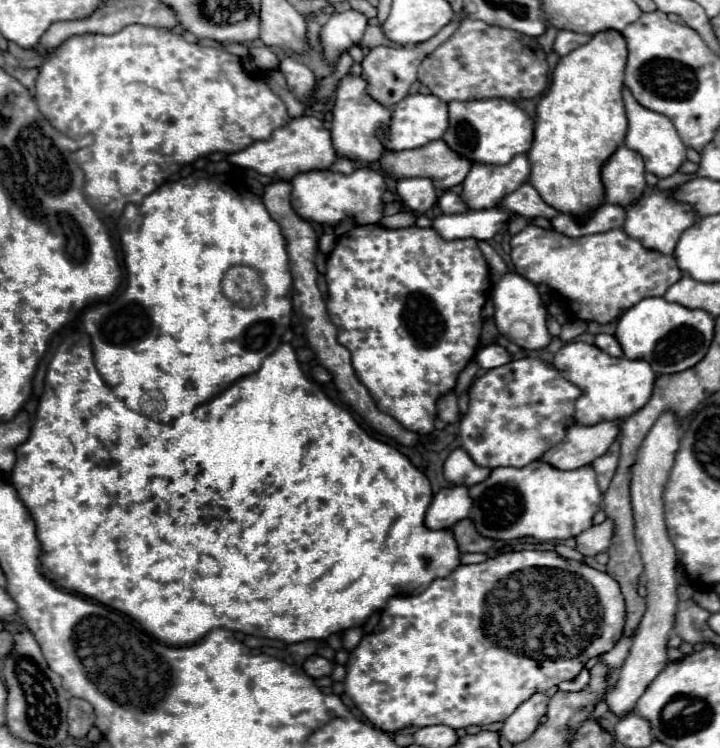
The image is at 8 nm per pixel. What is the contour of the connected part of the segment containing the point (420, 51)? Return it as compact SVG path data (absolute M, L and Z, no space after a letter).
M455 18L453 22L449 22L437 36L433 36L427 42L415 44L415 46L403 46L403 48L387 48L387 46L379 46L379 48L371 48L369 54L363 58L361 62L361 76L367 82L367 94L383 104L383 106L393 106L399 100L403 100L411 88L411 84L417 80L417 68L421 64L421 60L431 54L441 42L445 42L459 26L459 20Z

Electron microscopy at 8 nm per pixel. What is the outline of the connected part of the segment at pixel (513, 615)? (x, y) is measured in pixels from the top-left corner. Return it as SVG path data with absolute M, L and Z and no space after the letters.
M523 550L523 552L507 552L495 558L489 558L481 564L457 566L447 578L435 580L423 594L415 596L395 596L389 600L387 608L381 614L379 624L371 634L365 634L363 640L351 650L351 656L345 664L347 676L343 680L345 694L353 698L355 706L363 712L363 716L383 732L397 732L407 726L433 726L445 724L451 728L467 728L471 724L489 726L493 722L503 722L515 708L531 698L535 692L547 692L551 686L557 686L563 680L573 680L589 658L609 652L623 634L625 624L625 602L619 590L619 584L605 572L589 568L583 562L567 560L557 552L541 552L541 550Z

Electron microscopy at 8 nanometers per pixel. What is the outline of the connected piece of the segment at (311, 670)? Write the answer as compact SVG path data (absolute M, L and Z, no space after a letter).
M309 656L305 662L303 662L303 672L311 678L323 678L323 676L329 676L333 670L333 662L329 662L327 658L323 656Z

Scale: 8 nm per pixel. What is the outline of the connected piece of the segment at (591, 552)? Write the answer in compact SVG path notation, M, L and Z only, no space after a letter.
M605 520L599 526L593 526L577 536L577 550L583 556L597 556L599 552L605 552L611 546L613 536L613 522Z

